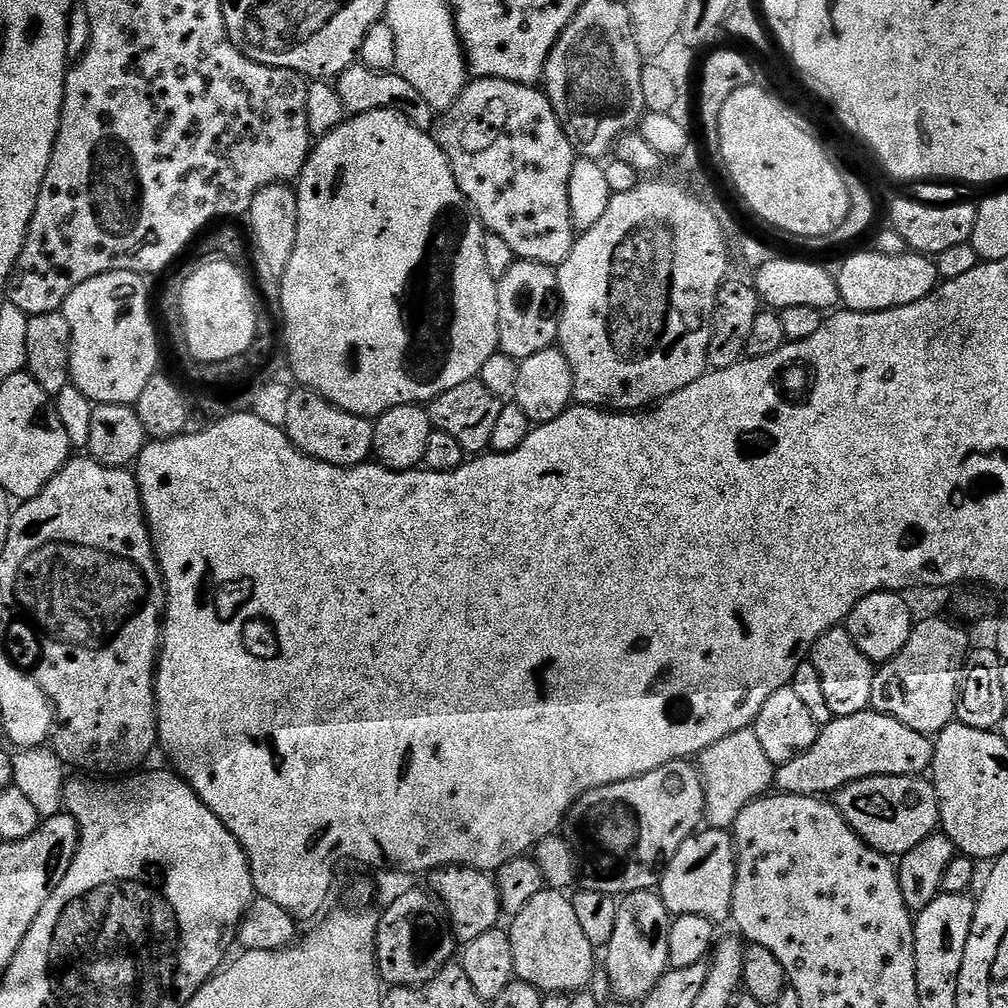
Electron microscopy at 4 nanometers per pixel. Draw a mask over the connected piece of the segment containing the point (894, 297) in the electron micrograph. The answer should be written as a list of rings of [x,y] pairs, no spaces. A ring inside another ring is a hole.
[[[875,250],[856,252],[845,258],[835,278],[840,291],[840,304],[850,312],[881,312],[910,306],[910,302],[922,302],[922,298],[929,296],[941,283],[935,259],[911,250],[898,258],[878,254]]]

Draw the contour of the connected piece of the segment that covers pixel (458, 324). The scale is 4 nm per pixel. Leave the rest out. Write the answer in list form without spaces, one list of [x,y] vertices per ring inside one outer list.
[[[370,110],[366,114],[357,116],[349,115],[344,123],[338,125],[330,134],[319,137],[315,141],[314,147],[308,153],[308,161],[304,163],[304,168],[300,171],[300,178],[295,185],[296,201],[298,202],[298,238],[294,246],[294,254],[290,254],[290,266],[286,266],[286,274],[280,280],[280,298],[278,307],[284,315],[284,344],[288,347],[288,364],[292,367],[292,376],[301,388],[307,388],[309,392],[316,392],[322,398],[326,398],[334,406],[346,410],[355,416],[365,418],[375,418],[384,412],[394,410],[398,406],[407,404],[427,405],[434,398],[446,394],[446,390],[454,390],[454,386],[462,386],[462,382],[470,382],[477,379],[482,370],[482,365],[498,351],[500,339],[498,338],[498,294],[496,285],[498,281],[490,278],[490,270],[486,270],[486,257],[482,254],[482,242],[486,235],[486,229],[479,219],[474,215],[469,203],[460,192],[458,182],[452,173],[450,162],[446,154],[436,145],[435,135],[418,130],[404,116],[398,115],[394,110]]]

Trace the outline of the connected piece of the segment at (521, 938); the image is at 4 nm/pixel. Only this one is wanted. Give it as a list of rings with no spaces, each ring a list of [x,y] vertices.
[[[545,887],[544,891],[534,894],[517,916],[511,917],[512,928],[507,929],[510,946],[514,950],[514,970],[523,983],[539,988],[541,993],[563,992],[575,994],[589,987],[592,975],[598,972],[598,952],[593,948],[590,938],[582,931],[578,923],[578,914],[574,914],[571,899],[563,891]]]

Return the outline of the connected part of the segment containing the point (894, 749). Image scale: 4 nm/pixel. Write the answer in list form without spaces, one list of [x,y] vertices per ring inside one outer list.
[[[869,710],[849,716],[838,716],[821,727],[819,738],[814,742],[814,746],[810,746],[810,750],[806,750],[806,754],[798,754],[798,758],[794,758],[794,762],[786,762],[777,767],[774,788],[777,793],[786,796],[818,796],[824,798],[862,778],[920,776],[927,773],[932,767],[933,747],[933,741],[929,737],[910,730],[910,726],[898,722],[898,718],[890,718],[881,712]]]

